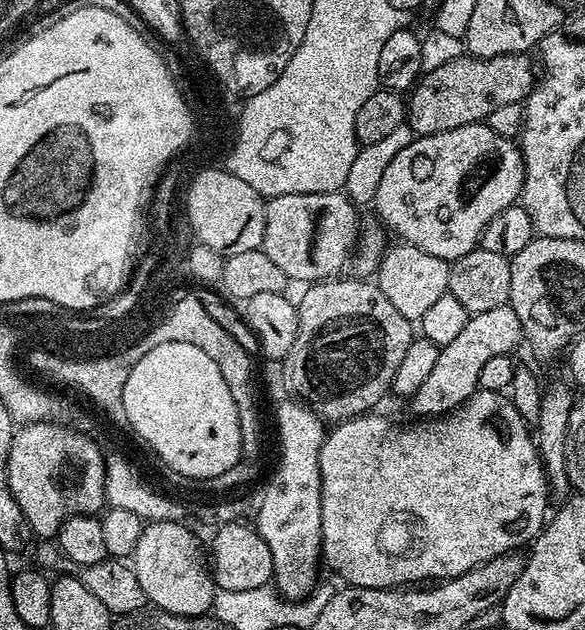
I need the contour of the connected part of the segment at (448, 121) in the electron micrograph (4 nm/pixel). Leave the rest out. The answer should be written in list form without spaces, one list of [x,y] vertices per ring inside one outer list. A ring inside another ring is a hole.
[[[505,54],[504,56],[492,56],[491,58],[475,58],[473,56],[461,56],[448,60],[435,70],[427,70],[422,77],[418,79],[416,85],[408,94],[408,125],[415,135],[435,134],[436,132],[448,132],[452,128],[460,128],[464,124],[472,124],[473,122],[486,122],[492,116],[492,112],[496,112],[496,108],[500,108],[504,104],[516,104],[517,102],[525,103],[526,97],[534,90],[536,85],[536,74],[534,78],[534,66],[529,62],[526,54]]]

